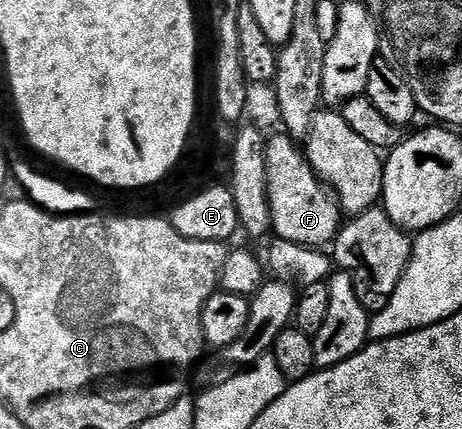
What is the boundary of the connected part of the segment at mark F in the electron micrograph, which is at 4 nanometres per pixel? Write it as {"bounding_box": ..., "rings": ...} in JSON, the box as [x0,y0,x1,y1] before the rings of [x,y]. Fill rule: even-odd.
{"bounding_box":[265,134,345,248],"rings":[[[278,134],[267,139],[265,149],[265,177],[274,238],[293,241],[293,245],[326,248],[334,244],[345,219],[343,212],[339,210],[339,201],[330,190],[325,189],[319,174],[311,168],[304,148],[290,135]]]}

